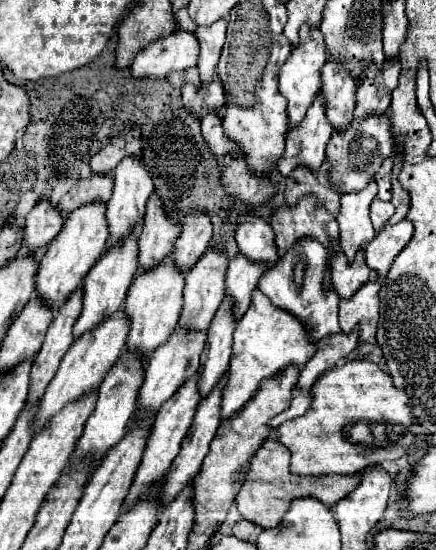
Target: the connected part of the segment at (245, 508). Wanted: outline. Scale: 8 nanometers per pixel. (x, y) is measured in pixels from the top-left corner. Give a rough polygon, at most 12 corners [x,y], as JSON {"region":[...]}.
{"region":[[266,440],[250,458],[238,512],[274,528],[290,500],[332,508],[360,482],[338,474],[294,476],[290,452]]}

